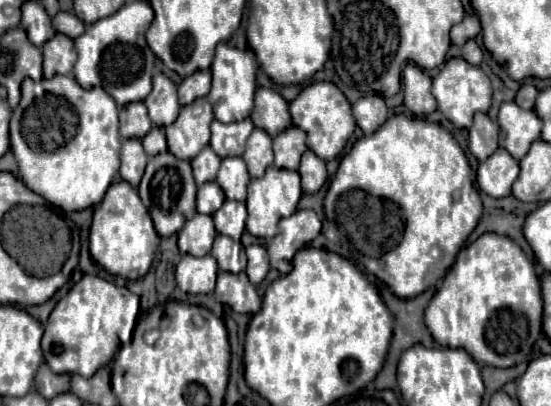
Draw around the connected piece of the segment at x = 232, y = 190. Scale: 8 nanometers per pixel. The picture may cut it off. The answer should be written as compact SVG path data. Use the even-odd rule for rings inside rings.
M223 158L221 168L217 174L217 182L223 188L227 200L245 200L247 198L247 184L249 172L243 158Z

